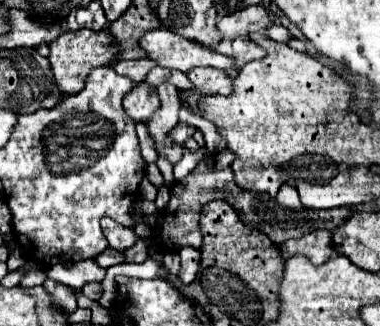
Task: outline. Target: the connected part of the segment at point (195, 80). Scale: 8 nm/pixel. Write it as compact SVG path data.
M197 67L189 73L191 83L195 85L195 91L181 93L183 101L191 101L193 95L229 95L233 91L233 79L227 71L211 69L211 67Z

